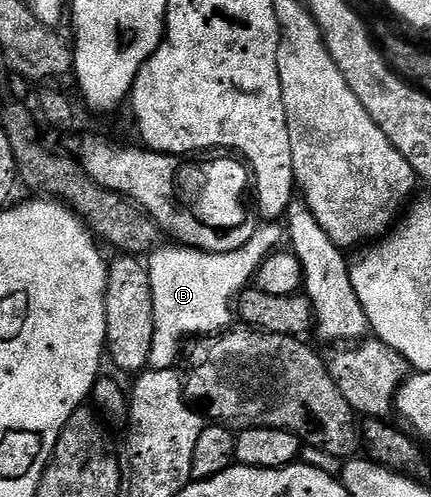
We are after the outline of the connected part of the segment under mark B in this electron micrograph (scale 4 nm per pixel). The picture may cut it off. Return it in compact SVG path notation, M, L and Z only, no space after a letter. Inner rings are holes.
M268 221L257 226L254 237L250 237L250 241L246 241L246 245L242 245L242 249L234 253L206 253L183 245L157 246L146 259L151 295L154 297L154 341L151 343L150 357L153 368L164 368L168 363L174 362L172 360L178 353L178 344L182 339L217 334L229 328L231 319L234 319L234 300L253 282L265 259L275 252L281 246L279 243L283 244L285 239L285 228L279 222Z

